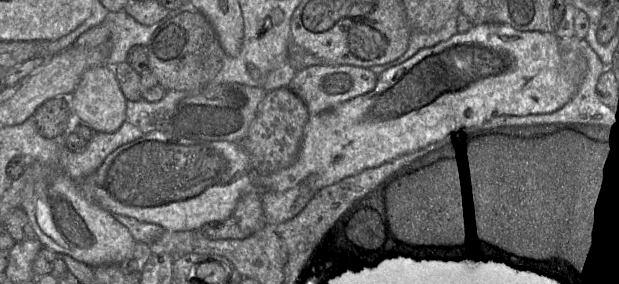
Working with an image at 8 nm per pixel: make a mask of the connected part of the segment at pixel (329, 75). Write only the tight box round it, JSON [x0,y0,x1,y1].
[288,65,377,115]

